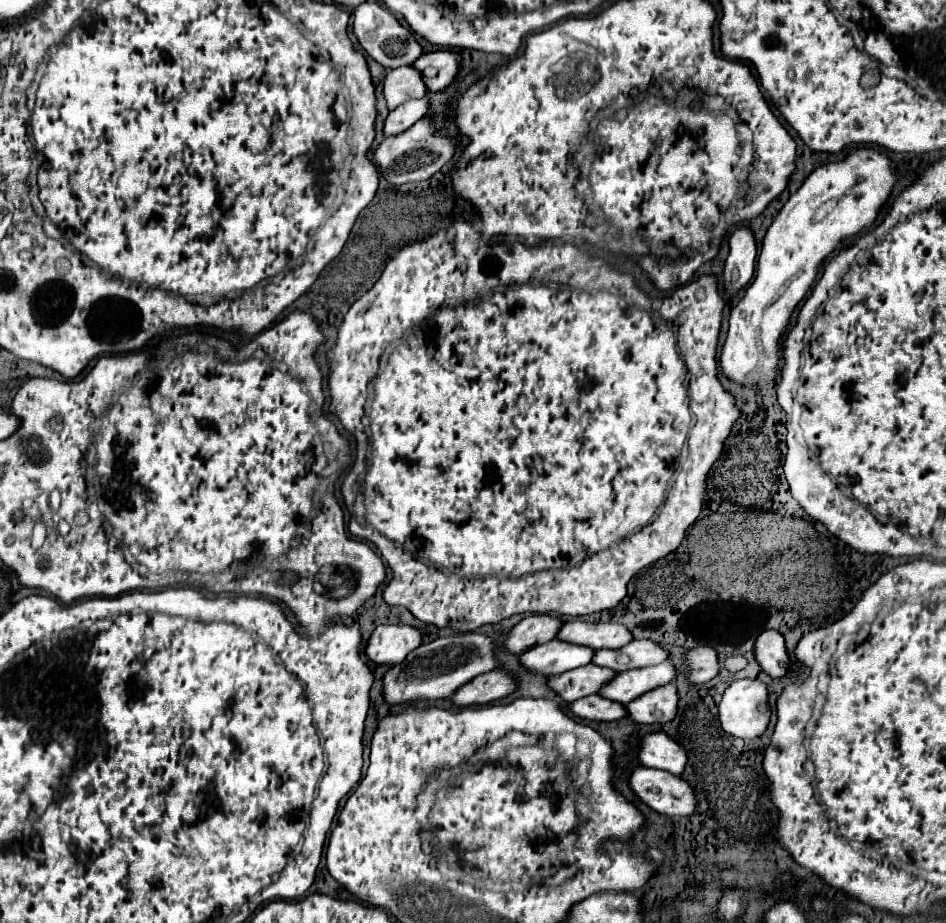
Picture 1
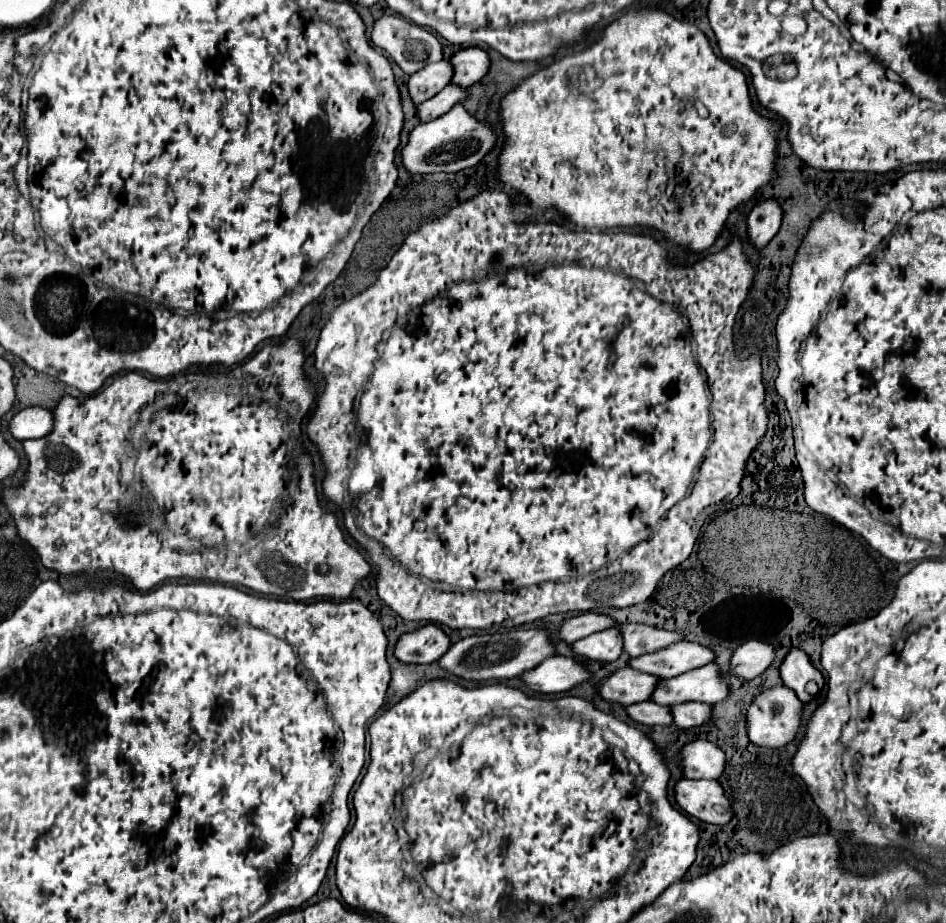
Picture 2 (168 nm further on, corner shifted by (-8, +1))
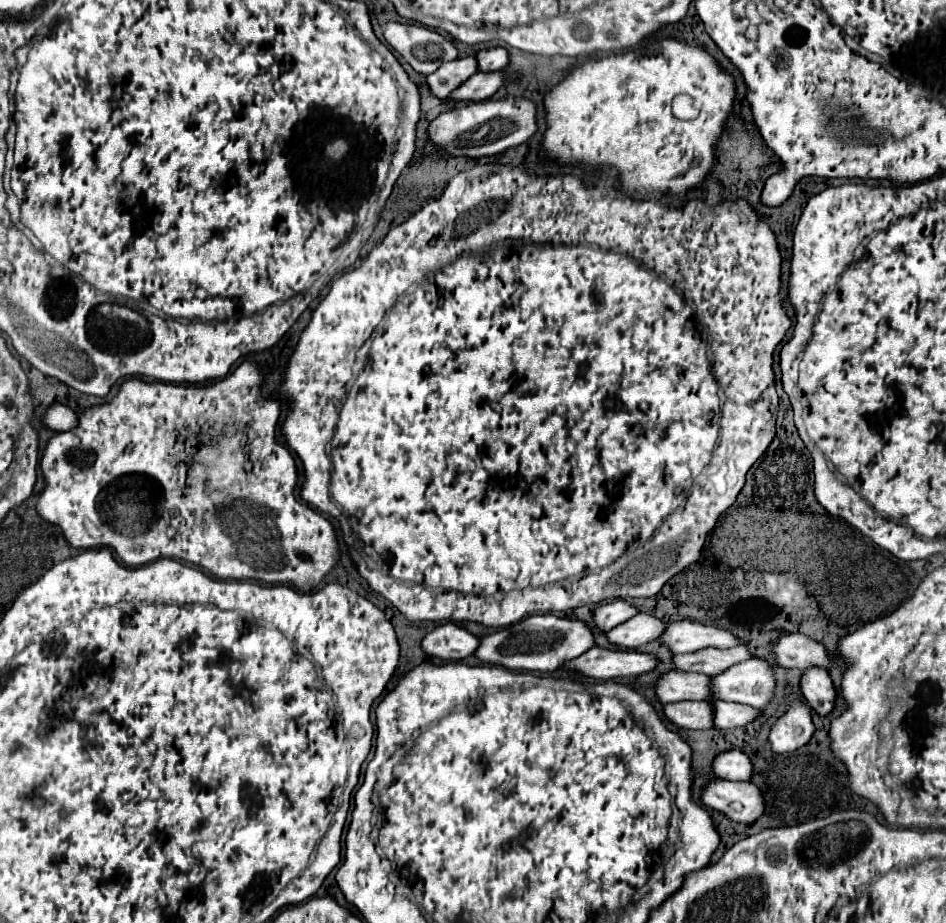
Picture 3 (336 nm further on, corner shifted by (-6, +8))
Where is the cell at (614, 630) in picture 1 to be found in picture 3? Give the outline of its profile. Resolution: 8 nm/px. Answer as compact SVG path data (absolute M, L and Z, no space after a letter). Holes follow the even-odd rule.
M695 621L669 623L669 631L665 631L661 641L669 645L673 653L695 653L707 647L731 649L743 645L743 641L737 639L731 631L715 625L701 625Z

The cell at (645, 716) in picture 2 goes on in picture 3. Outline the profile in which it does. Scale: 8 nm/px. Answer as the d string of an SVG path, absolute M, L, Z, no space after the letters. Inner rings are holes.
M703 701L665 705L665 717L683 729L713 729L713 707Z

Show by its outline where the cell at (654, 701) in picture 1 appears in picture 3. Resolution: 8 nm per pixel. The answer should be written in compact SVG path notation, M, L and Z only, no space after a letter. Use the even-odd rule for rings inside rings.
M715 701L711 703L715 711L715 727L717 729L735 729L735 727L745 727L747 723L755 721L761 711L749 705L741 703L727 703L727 701Z

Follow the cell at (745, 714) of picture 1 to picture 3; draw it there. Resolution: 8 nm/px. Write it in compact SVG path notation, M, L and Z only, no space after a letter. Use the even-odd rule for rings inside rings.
M791 703L787 715L777 719L769 733L771 749L775 753L793 753L807 745L815 733L809 707L805 703Z

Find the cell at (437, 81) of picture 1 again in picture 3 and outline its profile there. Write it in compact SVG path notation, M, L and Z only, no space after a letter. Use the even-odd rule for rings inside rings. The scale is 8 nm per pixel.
M493 47L477 53L479 71L499 71L509 65L509 51L505 47Z

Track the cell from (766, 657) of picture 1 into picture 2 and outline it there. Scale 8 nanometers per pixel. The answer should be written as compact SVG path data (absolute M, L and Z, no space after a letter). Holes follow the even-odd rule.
M795 646L789 648L787 656L783 658L783 662L779 666L779 672L781 672L783 684L787 688L791 688L799 696L801 702L811 700L811 694L805 688L809 680L815 680L819 684L819 688L823 688L823 682L825 682L821 672L811 664L809 656L801 648L795 648Z

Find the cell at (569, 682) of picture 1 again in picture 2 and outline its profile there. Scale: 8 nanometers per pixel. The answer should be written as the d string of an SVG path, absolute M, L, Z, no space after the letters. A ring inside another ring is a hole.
M621 668L611 672L597 684L597 694L607 702L617 702L627 706L633 702L649 700L657 680L659 680L657 676L643 674L633 668Z

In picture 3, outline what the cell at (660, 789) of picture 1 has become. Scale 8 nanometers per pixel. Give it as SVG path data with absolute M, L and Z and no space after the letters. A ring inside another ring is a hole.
M713 781L701 797L705 807L725 813L729 819L751 825L765 813L763 791L753 783Z

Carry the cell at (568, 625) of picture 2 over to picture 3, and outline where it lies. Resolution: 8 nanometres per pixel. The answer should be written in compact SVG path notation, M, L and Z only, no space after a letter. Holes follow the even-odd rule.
M617 599L613 603L607 603L607 605L599 605L595 609L595 625L603 631L611 631L613 627L629 621L631 617L635 617L639 613L637 607L633 607L631 603L623 601L623 599Z

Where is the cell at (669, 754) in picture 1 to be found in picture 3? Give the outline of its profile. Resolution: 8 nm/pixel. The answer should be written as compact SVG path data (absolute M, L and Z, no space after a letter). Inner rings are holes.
M733 749L733 751L725 751L725 753L717 755L717 759L713 763L713 771L721 779L751 781L751 777L753 777L753 763L751 763L751 759L743 751Z

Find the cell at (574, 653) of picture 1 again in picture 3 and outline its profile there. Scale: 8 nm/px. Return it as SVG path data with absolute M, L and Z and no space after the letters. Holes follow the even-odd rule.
M639 613L637 617L625 621L625 625L617 625L617 629L611 629L607 633L607 639L617 647L637 649L651 641L659 641L665 629L667 629L665 621L649 613Z

